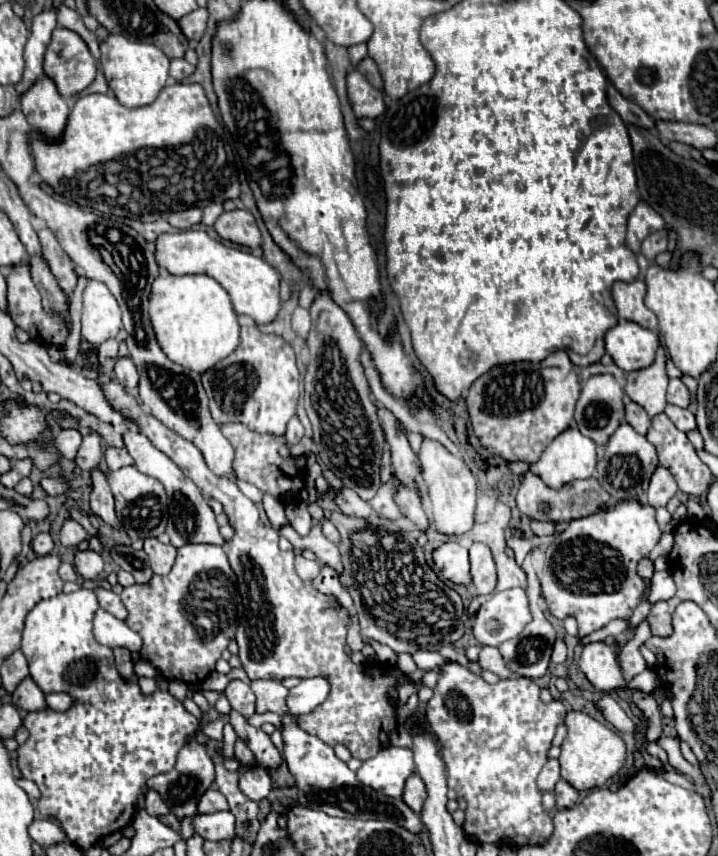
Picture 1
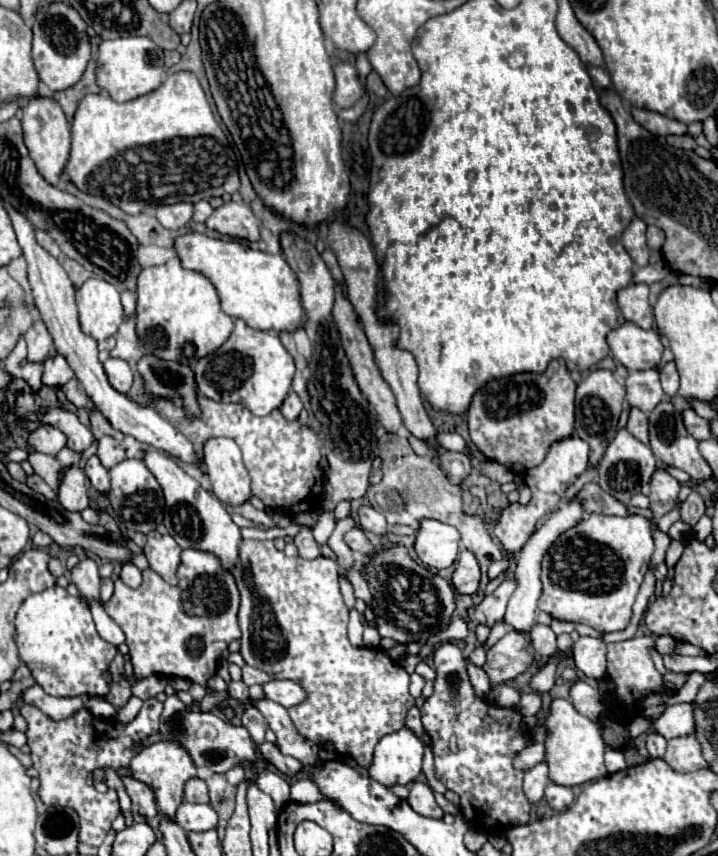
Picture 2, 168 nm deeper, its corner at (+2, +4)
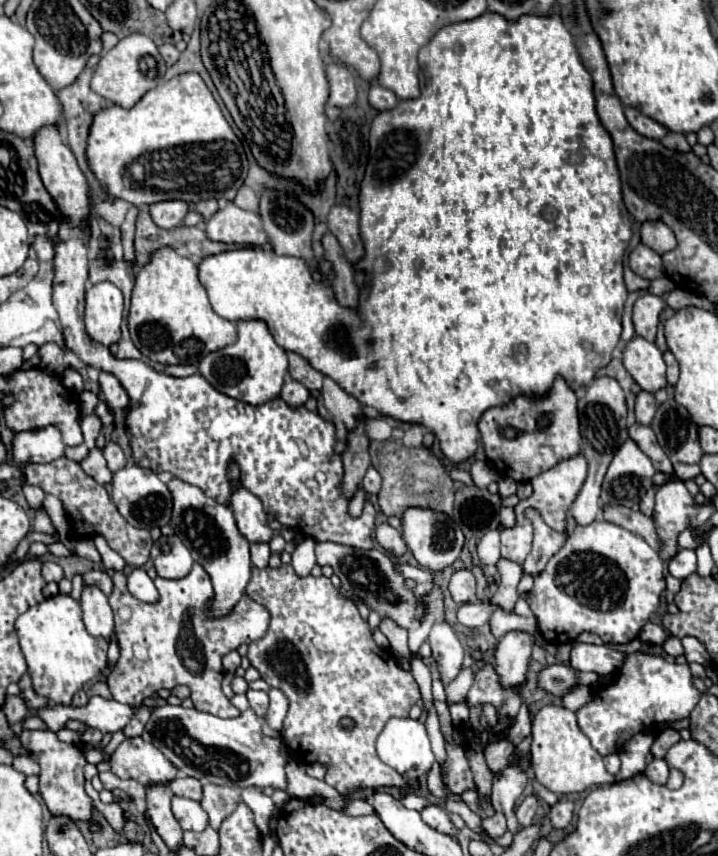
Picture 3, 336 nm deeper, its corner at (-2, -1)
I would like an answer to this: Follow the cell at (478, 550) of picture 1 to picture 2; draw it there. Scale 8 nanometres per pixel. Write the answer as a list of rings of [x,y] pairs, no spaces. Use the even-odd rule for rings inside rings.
[[[462,549],[452,575],[452,587],[458,593],[474,595],[478,591],[478,579],[480,579],[480,565],[476,557],[468,549]]]

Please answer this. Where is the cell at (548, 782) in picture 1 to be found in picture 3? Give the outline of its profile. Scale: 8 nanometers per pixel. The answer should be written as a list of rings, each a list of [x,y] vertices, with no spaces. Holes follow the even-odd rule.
[[[530,794],[520,802],[520,806],[516,808],[516,816],[524,828],[528,828],[532,824],[536,810],[538,810],[538,796],[536,794]]]

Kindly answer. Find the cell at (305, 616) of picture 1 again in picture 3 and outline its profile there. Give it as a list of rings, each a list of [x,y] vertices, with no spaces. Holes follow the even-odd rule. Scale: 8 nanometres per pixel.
[[[282,564],[280,568],[270,568],[270,566],[266,566],[264,570],[260,570],[260,568],[254,566],[254,568],[252,568],[252,578],[250,578],[248,586],[246,586],[246,594],[248,594],[254,602],[258,602],[258,604],[266,606],[266,610],[270,610],[270,626],[268,626],[268,630],[266,630],[266,634],[264,634],[262,638],[250,642],[250,646],[248,646],[248,660],[250,660],[250,664],[260,672],[260,676],[262,676],[264,682],[268,682],[272,688],[280,688],[280,690],[288,696],[288,700],[290,700],[290,708],[288,708],[288,714],[286,714],[286,718],[284,718],[284,726],[282,726],[282,732],[280,732],[280,734],[284,734],[282,738],[284,738],[286,746],[288,746],[290,750],[296,750],[296,752],[290,752],[290,756],[292,756],[296,762],[300,762],[300,764],[322,762],[322,764],[326,764],[326,766],[334,766],[334,768],[328,768],[324,780],[326,780],[330,786],[334,786],[338,792],[378,790],[378,788],[392,788],[392,786],[394,786],[394,788],[418,786],[418,780],[408,780],[408,778],[404,778],[402,774],[398,774],[396,770],[392,770],[390,766],[386,766],[386,764],[378,758],[378,754],[376,754],[376,738],[378,738],[378,734],[382,732],[382,726],[384,726],[390,718],[406,718],[406,716],[408,716],[410,708],[412,708],[412,706],[416,704],[416,700],[420,698],[418,684],[416,684],[412,672],[402,670],[402,668],[398,666],[396,658],[394,658],[390,652],[384,652],[382,648],[378,648],[378,644],[376,644],[374,638],[372,638],[372,632],[370,632],[368,626],[362,622],[356,604],[350,602],[350,600],[344,600],[344,598],[340,596],[340,592],[334,588],[334,584],[330,582],[330,578],[326,578],[326,576],[318,576],[318,578],[316,578],[316,576],[312,576],[312,574],[302,578],[302,576],[298,576],[298,574],[294,572],[294,568],[292,568],[290,564]]]

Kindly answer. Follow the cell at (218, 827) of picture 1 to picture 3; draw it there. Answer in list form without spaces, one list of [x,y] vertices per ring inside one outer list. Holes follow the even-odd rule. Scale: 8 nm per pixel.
[[[172,798],[172,812],[182,826],[182,830],[192,830],[192,832],[202,832],[208,826],[206,812],[202,810],[200,802],[188,800],[188,798]]]

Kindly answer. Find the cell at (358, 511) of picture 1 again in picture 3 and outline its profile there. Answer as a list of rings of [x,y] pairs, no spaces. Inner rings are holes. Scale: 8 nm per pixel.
[[[380,524],[374,530],[374,540],[380,548],[384,548],[386,552],[390,552],[392,556],[400,558],[406,552],[406,544],[402,542],[402,536],[396,528],[392,528],[390,524]]]

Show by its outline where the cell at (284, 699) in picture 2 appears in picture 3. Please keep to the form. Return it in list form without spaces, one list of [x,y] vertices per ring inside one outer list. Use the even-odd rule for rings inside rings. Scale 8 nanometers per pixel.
[[[270,688],[268,696],[270,696],[270,708],[268,708],[266,722],[274,730],[282,730],[282,720],[284,720],[286,712],[288,712],[288,698],[278,688]]]

